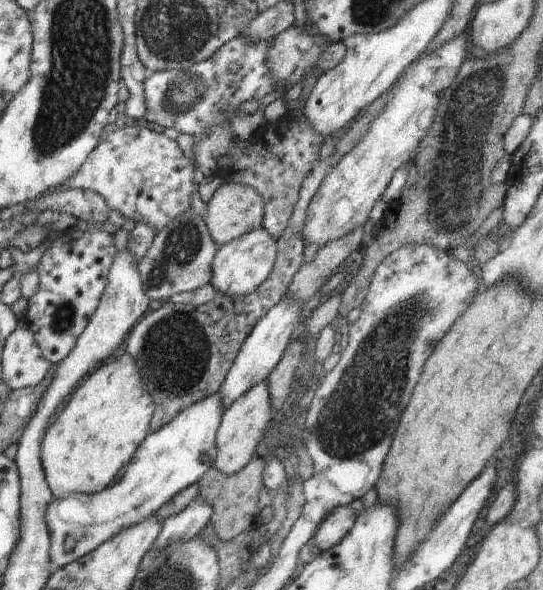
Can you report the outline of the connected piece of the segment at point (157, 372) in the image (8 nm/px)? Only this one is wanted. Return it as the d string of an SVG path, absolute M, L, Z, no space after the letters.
M389 89L365 107L365 114L357 115L346 130L335 137L336 153L319 162L305 177L289 224L277 239L277 256L267 280L246 295L229 296L221 293L213 300L196 307L167 301L159 310L150 311L134 324L126 338L127 354L135 360L146 391L154 395L157 402L150 422L151 432L169 424L193 403L218 392L243 341L267 312L286 296L291 279L305 263L306 242L303 242L302 228L313 196L329 171L365 136L370 124L384 111L391 94L392 90Z

